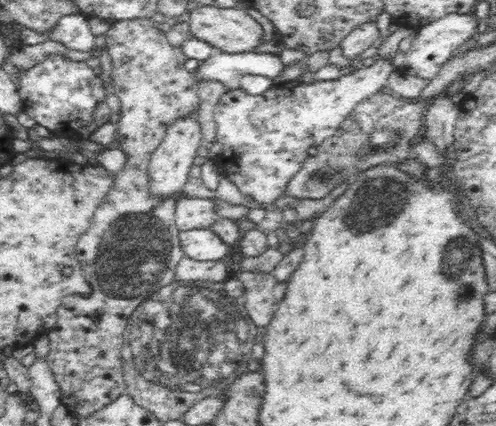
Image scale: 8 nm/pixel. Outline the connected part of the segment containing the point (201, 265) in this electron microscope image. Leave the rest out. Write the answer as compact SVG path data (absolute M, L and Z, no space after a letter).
M184 256L175 269L178 282L222 282L231 275L226 270L228 260L196 261Z

